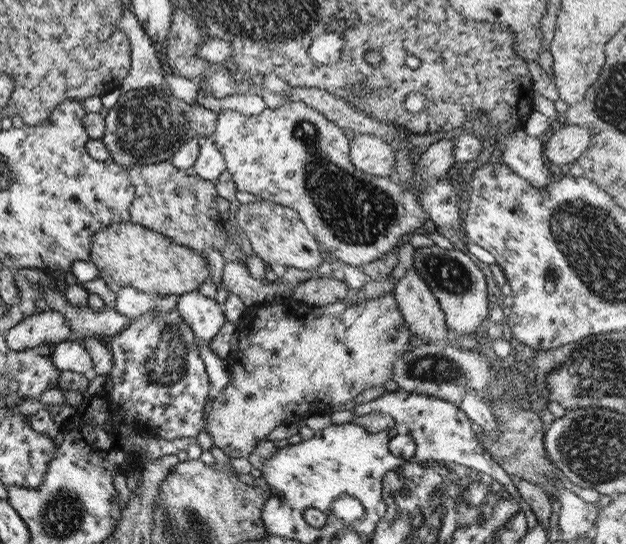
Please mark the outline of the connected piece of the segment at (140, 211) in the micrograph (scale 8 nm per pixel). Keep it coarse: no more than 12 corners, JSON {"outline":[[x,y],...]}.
{"outline":[[170,160],[127,170],[131,223],[203,255],[223,249],[214,182]]}

